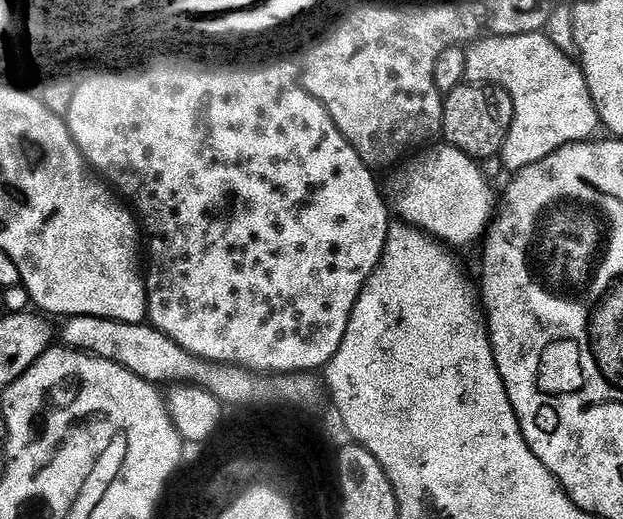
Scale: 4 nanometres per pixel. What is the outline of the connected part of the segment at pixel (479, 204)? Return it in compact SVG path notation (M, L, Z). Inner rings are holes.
M428 146L423 149L428 151L412 154L402 164L404 167L388 181L387 187L385 183L385 199L402 222L452 248L467 247L486 236L497 211L497 195L491 192L479 168L482 166L476 160L456 147L442 146Z

